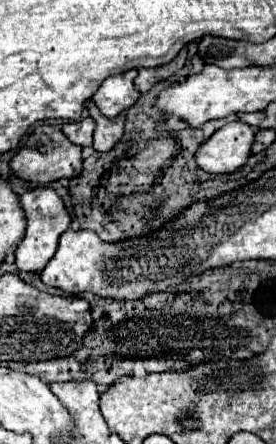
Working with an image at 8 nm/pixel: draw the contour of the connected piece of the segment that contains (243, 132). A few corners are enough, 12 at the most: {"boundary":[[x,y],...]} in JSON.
{"boundary":[[233,121],[195,153],[207,173],[247,163],[255,129]]}

